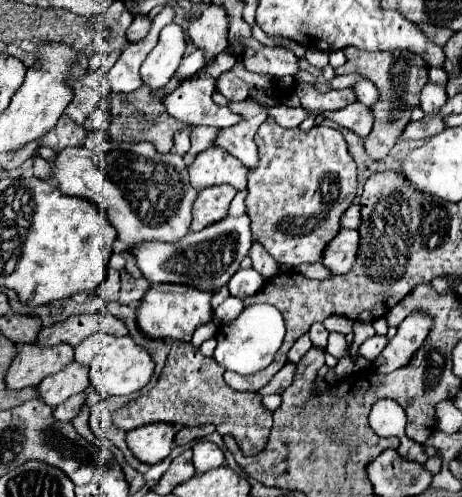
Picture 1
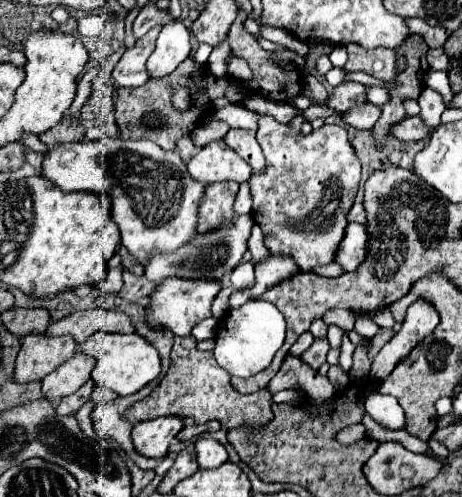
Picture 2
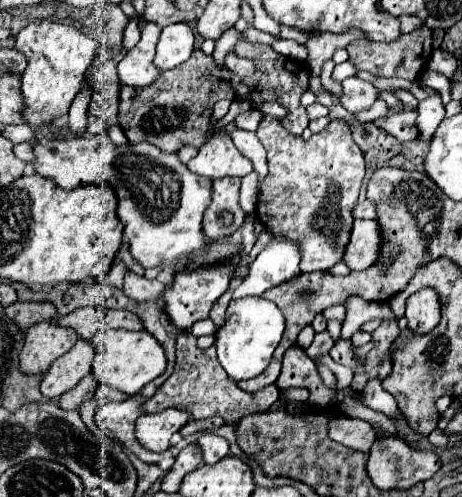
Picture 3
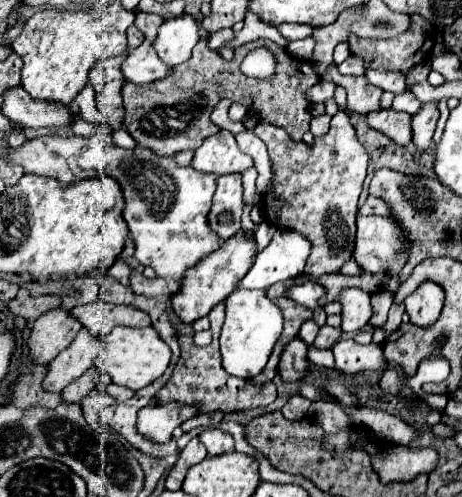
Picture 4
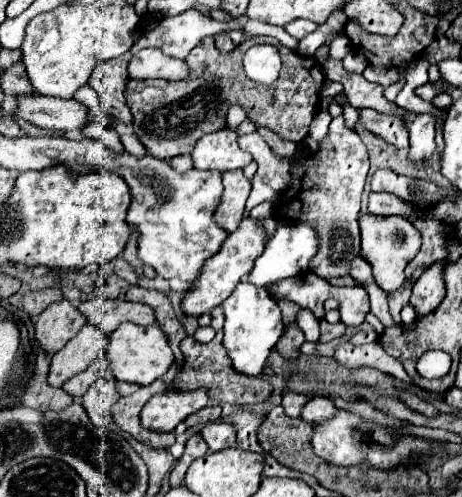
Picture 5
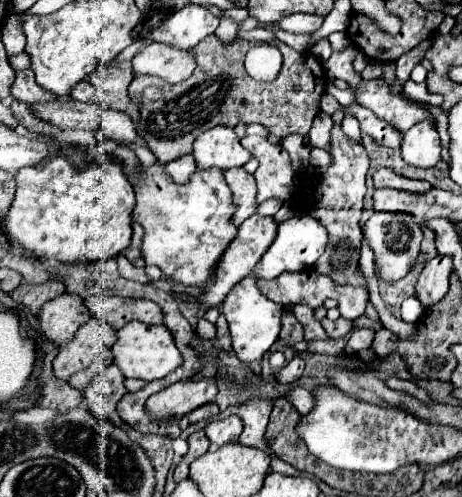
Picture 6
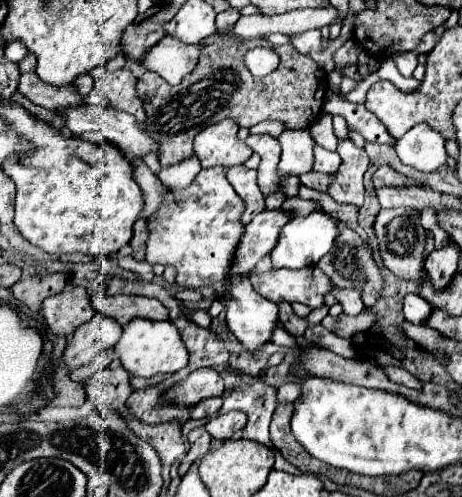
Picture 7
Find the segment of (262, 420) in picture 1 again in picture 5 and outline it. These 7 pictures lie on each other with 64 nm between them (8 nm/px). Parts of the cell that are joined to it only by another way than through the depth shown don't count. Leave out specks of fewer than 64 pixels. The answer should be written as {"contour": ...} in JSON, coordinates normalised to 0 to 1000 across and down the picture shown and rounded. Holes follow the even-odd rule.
{"contour":[[[468,616],[459,628],[459,660],[468,664],[468,676],[459,688],[450,692],[433,692],[424,688],[416,676],[403,676],[390,692],[394,712],[398,712],[398,732],[390,753],[372,765],[368,785],[381,789],[411,789],[411,785],[429,785],[429,781],[446,781],[450,797],[455,797],[455,813],[450,817],[468,817],[468,813],[511,813],[511,817],[545,817],[545,813],[563,813],[571,805],[580,805],[589,797],[593,777],[571,765],[571,761],[550,761],[550,757],[519,757],[515,748],[502,748],[502,736],[494,732],[494,712],[485,708],[481,696],[481,652],[485,652],[485,628],[481,616]]]}

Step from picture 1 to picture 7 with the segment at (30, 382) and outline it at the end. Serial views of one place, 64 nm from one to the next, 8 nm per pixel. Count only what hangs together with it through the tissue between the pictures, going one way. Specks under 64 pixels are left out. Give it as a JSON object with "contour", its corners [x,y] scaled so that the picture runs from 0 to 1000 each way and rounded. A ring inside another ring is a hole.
{"contour":[[[143,579],[91,612],[95,644],[113,672],[152,676],[173,652],[203,636],[195,596],[182,579]]]}

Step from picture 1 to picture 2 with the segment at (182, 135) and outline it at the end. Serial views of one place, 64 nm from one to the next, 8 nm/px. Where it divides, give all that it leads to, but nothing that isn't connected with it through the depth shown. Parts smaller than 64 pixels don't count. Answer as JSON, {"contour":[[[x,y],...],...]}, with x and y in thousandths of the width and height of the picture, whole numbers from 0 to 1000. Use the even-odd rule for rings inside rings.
{"contour":[[[398,274],[398,278],[390,278],[381,294],[385,294],[385,310],[394,314],[394,322],[398,322],[398,326],[407,326],[407,322],[424,310],[424,294],[420,294],[420,290],[416,290],[416,282],[411,282],[411,278],[403,278],[403,274]]]}

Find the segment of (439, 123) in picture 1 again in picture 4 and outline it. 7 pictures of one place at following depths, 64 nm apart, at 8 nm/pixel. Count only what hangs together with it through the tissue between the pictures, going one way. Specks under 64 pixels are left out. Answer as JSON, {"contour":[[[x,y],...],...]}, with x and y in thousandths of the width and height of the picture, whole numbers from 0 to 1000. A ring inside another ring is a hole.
{"contour":[[[818,221],[818,225],[801,225],[792,233],[792,245],[870,294],[879,294],[892,282],[892,254],[887,254],[892,229],[883,225]]]}

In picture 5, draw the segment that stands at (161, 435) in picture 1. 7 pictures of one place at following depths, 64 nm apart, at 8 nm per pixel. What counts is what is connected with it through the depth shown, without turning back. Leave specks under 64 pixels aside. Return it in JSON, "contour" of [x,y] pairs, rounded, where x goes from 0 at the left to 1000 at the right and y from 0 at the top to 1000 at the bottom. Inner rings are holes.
{"contour":[[[346,789],[329,797],[303,829],[303,853],[316,865],[368,869],[411,833],[450,813],[450,789]]]}

